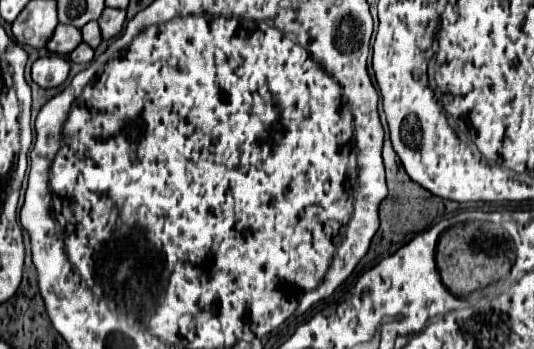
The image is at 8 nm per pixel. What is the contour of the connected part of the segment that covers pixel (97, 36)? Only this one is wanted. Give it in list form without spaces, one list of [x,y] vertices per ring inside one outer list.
[[[87,22],[83,28],[83,42],[87,42],[91,48],[97,48],[101,44],[101,30],[97,22]]]

